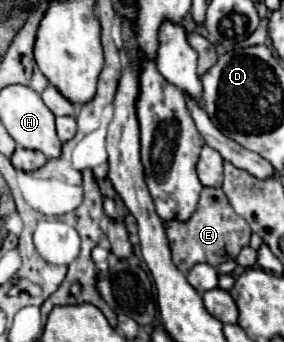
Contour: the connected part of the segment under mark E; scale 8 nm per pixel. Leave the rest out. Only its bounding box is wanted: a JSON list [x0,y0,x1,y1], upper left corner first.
[166,187,252,273]

